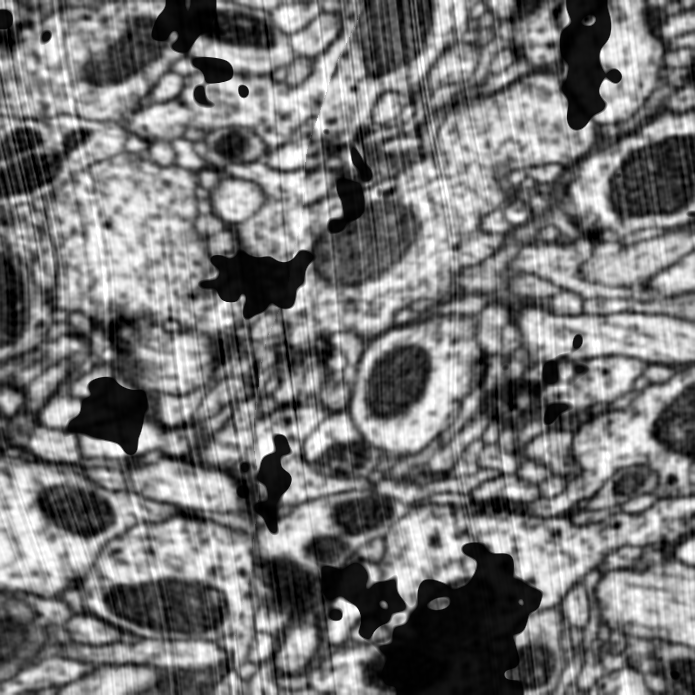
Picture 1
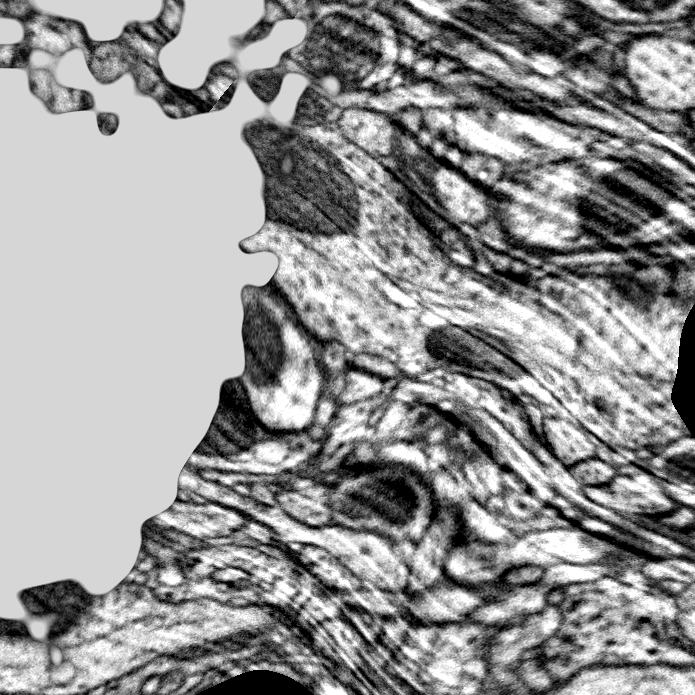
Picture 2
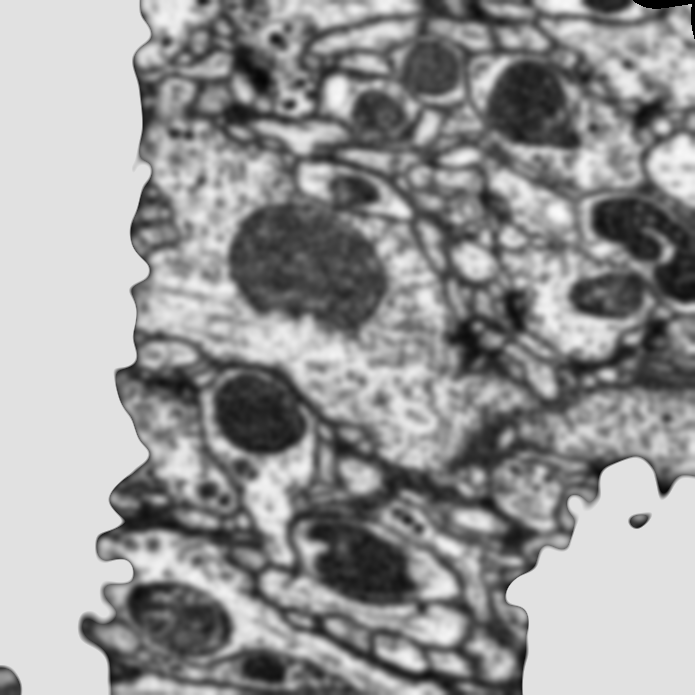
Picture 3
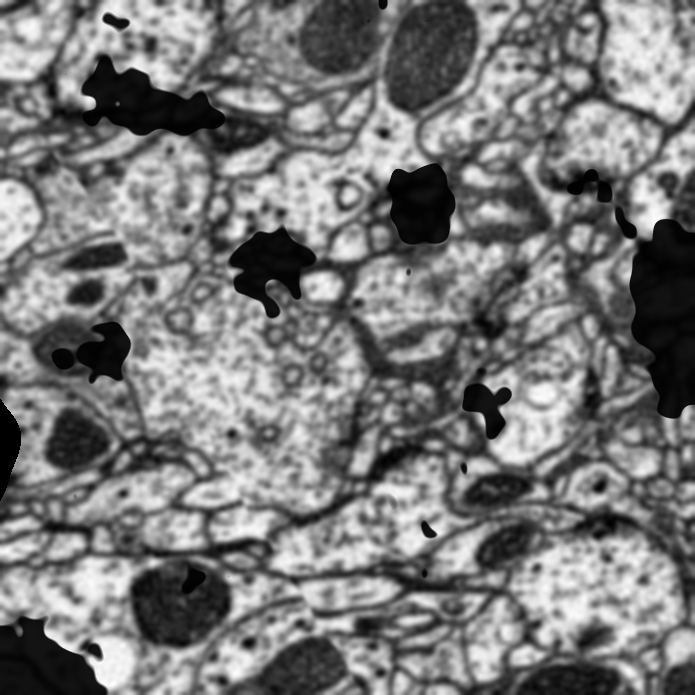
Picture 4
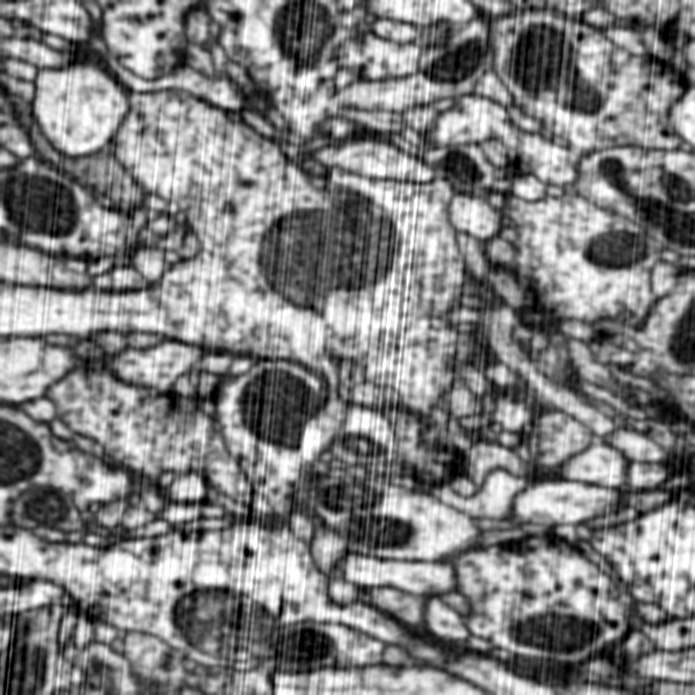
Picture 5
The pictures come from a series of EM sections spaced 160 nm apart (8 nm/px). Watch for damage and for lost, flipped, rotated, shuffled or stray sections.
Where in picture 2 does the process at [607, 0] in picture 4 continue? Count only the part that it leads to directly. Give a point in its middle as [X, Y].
[49, 86]

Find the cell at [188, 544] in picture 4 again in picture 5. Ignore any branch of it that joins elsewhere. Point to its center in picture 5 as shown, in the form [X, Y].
[647, 476]

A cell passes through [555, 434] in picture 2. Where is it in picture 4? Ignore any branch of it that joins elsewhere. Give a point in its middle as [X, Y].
[404, 514]

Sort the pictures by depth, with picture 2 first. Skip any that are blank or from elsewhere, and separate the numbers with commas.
2, 3, 5, 1, 4

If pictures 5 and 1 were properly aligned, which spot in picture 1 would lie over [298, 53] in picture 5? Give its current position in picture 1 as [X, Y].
[392, 47]

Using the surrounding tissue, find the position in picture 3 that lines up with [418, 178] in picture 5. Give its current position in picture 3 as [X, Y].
[398, 213]

